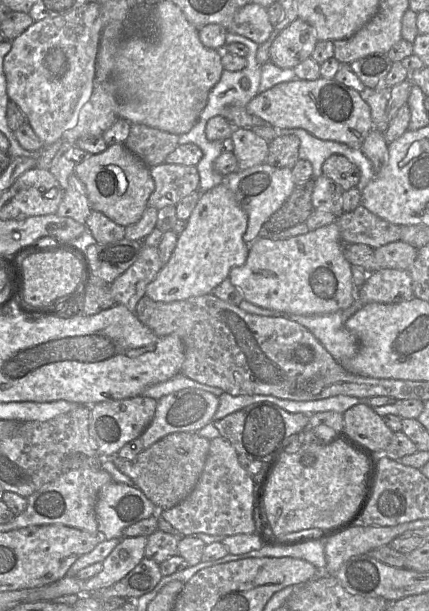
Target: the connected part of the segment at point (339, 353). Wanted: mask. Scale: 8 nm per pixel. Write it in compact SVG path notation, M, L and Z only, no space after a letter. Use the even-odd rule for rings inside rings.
M357 290L357 300L347 309L320 315L279 312L279 317L295 321L307 328L340 364L340 361L351 359L358 351L358 341L345 328L345 322L362 306L359 300L359 290Z

